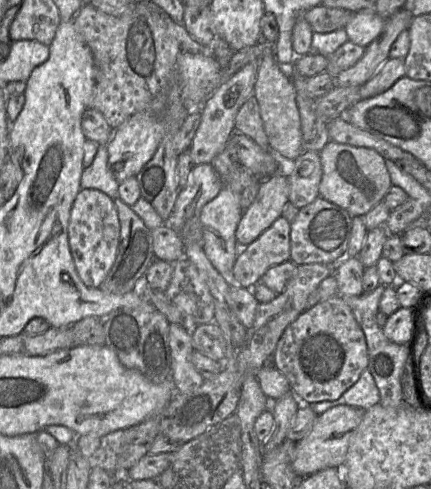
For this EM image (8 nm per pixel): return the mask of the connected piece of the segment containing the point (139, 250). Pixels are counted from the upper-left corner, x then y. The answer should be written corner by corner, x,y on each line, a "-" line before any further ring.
119,197
113,199
120,221
120,243
116,260
103,283
99,286
106,293
122,295
134,289
138,279
144,277
148,267
155,260
152,230

